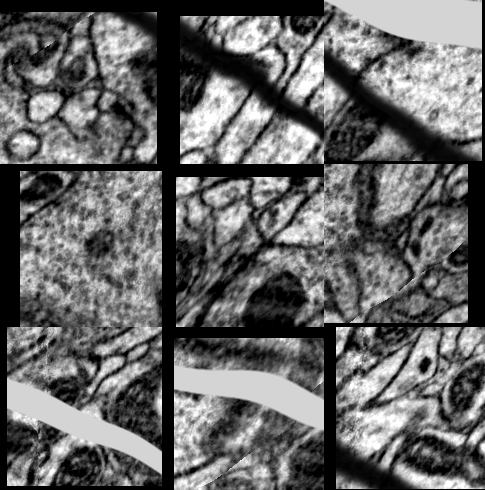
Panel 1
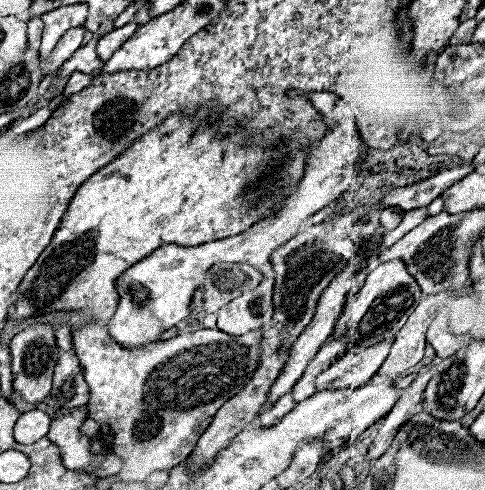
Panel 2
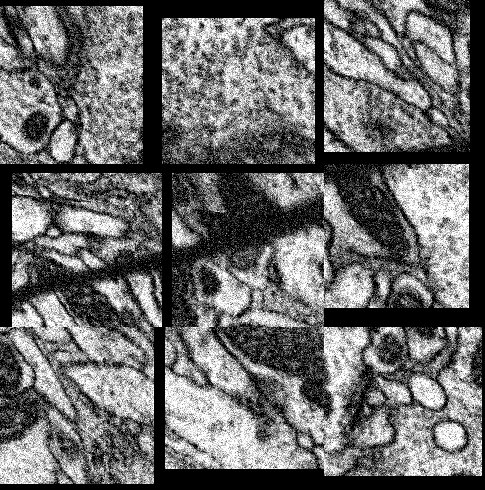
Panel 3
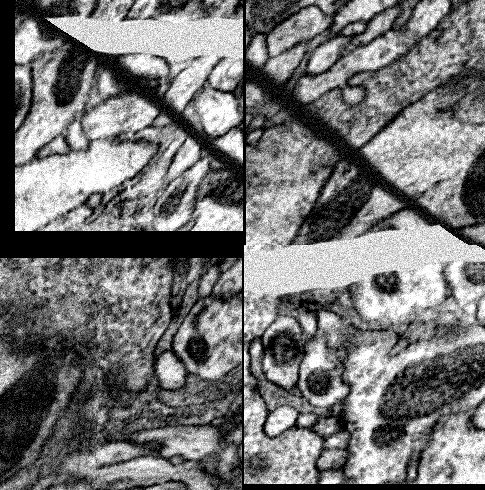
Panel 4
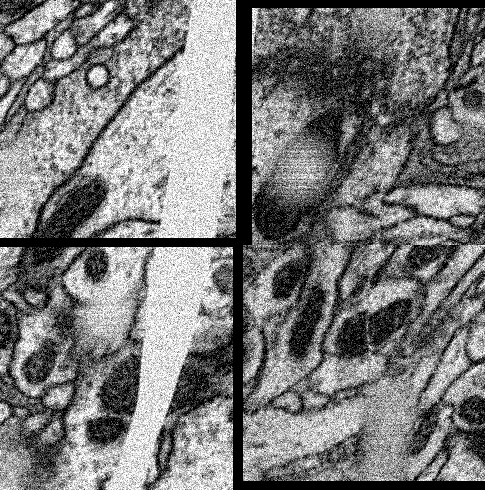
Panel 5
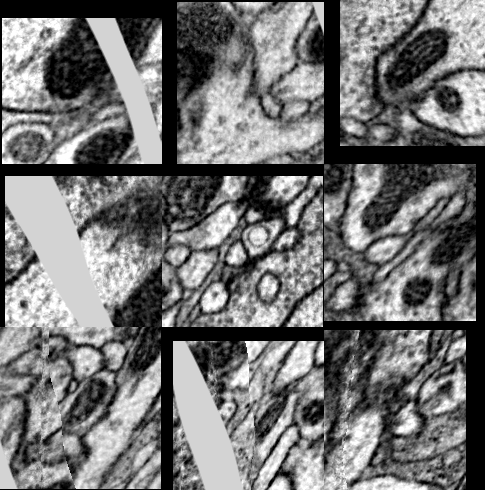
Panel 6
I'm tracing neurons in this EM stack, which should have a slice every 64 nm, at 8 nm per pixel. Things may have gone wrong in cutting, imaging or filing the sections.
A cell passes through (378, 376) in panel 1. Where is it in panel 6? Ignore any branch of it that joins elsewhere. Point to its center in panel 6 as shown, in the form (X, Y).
(309, 81)

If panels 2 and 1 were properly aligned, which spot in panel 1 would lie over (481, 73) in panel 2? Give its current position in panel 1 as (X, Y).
(451, 234)

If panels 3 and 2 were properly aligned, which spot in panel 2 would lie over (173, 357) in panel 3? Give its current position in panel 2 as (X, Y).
(291, 397)

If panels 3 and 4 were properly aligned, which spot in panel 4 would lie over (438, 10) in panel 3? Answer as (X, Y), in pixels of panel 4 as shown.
(286, 3)

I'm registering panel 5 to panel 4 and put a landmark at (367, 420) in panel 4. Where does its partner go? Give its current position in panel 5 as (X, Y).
(86, 414)

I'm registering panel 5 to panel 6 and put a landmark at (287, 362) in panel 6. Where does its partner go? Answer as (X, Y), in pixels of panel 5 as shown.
(445, 362)

